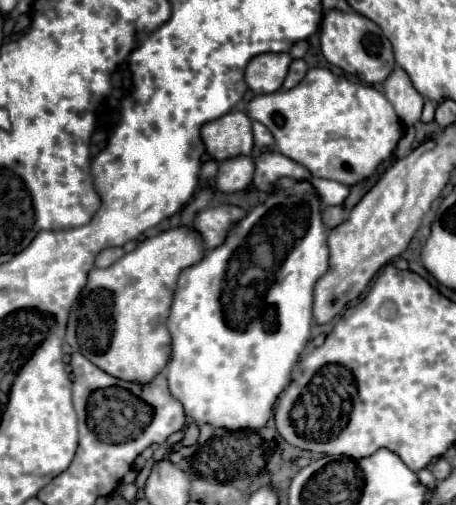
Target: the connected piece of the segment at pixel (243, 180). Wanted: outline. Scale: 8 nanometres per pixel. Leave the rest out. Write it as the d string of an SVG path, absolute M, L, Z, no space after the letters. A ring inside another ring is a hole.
M251 157L227 159L219 165L219 171L215 175L215 187L223 193L243 191L251 183L253 171L255 171L255 167L253 167Z

